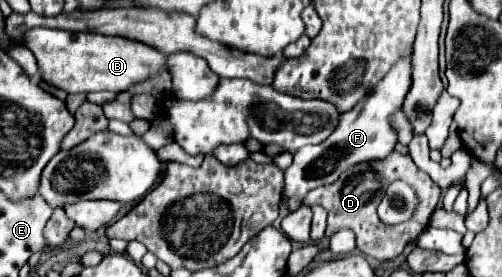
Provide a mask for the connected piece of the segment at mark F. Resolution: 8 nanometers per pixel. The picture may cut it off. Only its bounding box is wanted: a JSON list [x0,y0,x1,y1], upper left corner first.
[282,59,410,211]

